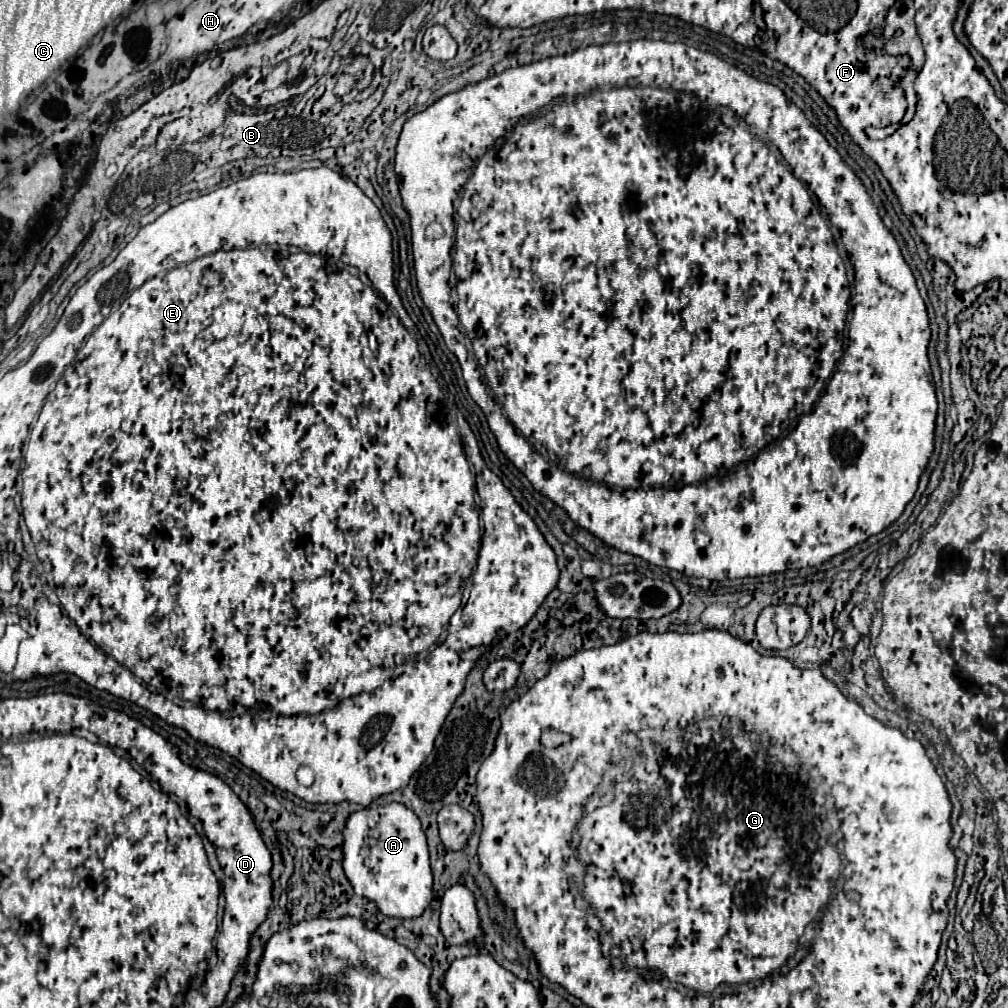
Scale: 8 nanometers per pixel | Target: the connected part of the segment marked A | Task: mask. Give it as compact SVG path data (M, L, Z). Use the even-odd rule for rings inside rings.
M390 802L384 806L352 812L346 820L342 836L344 836L344 844L342 844L344 874L358 896L376 902L378 910L392 918L402 918L402 920L416 918L426 910L426 906L432 900L432 870L426 848L426 836L420 828L420 820L416 818L416 814L412 814L412 810L396 802Z

